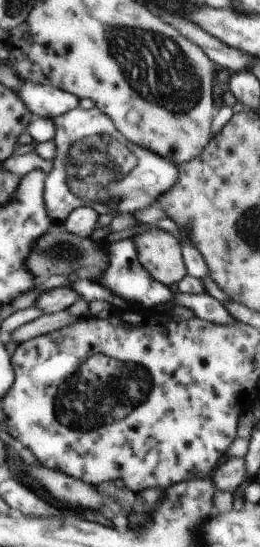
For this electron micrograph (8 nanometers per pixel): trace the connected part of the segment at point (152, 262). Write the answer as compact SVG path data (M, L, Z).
M152 225L146 231L133 235L136 249L139 249L140 265L160 283L169 286L184 279L186 268L182 261L180 240L160 227Z

